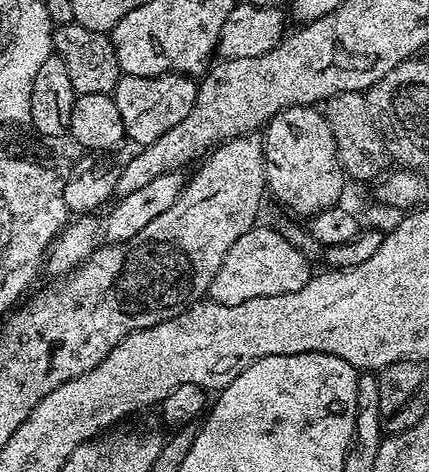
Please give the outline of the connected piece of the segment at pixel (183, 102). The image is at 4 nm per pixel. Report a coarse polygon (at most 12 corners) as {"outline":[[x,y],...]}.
{"outline":[[181,73],[122,75],[113,99],[141,147],[172,131],[196,103]]}

